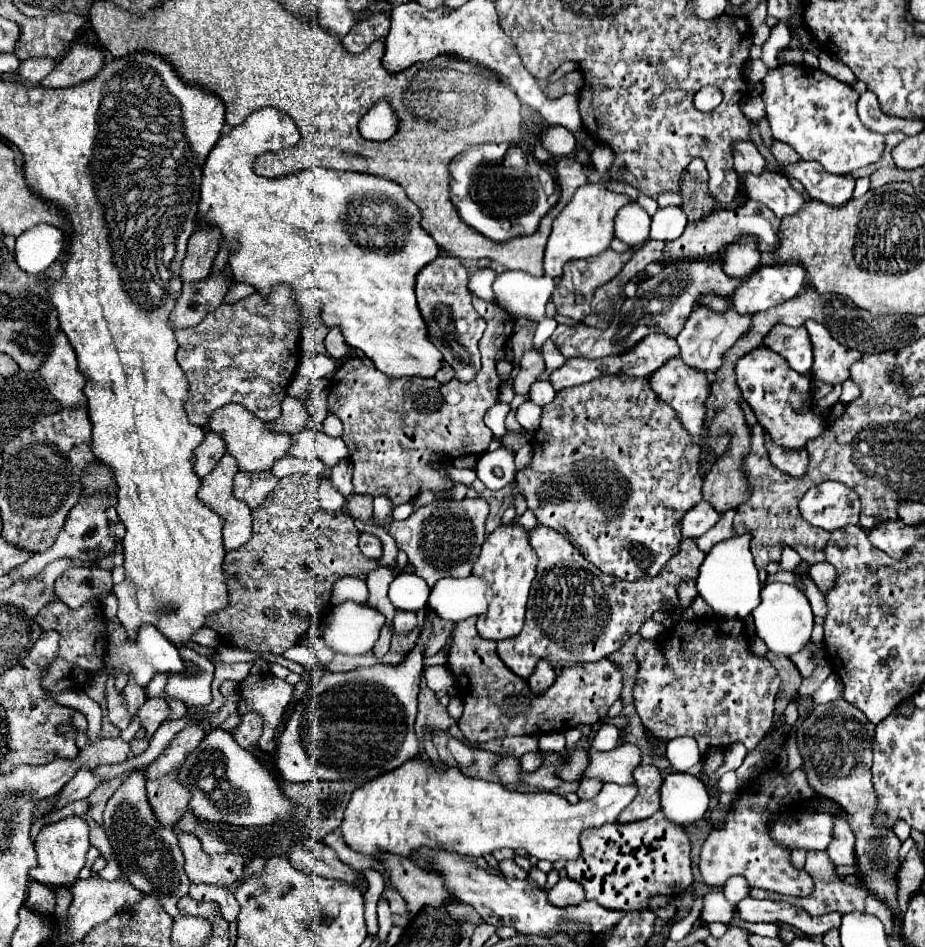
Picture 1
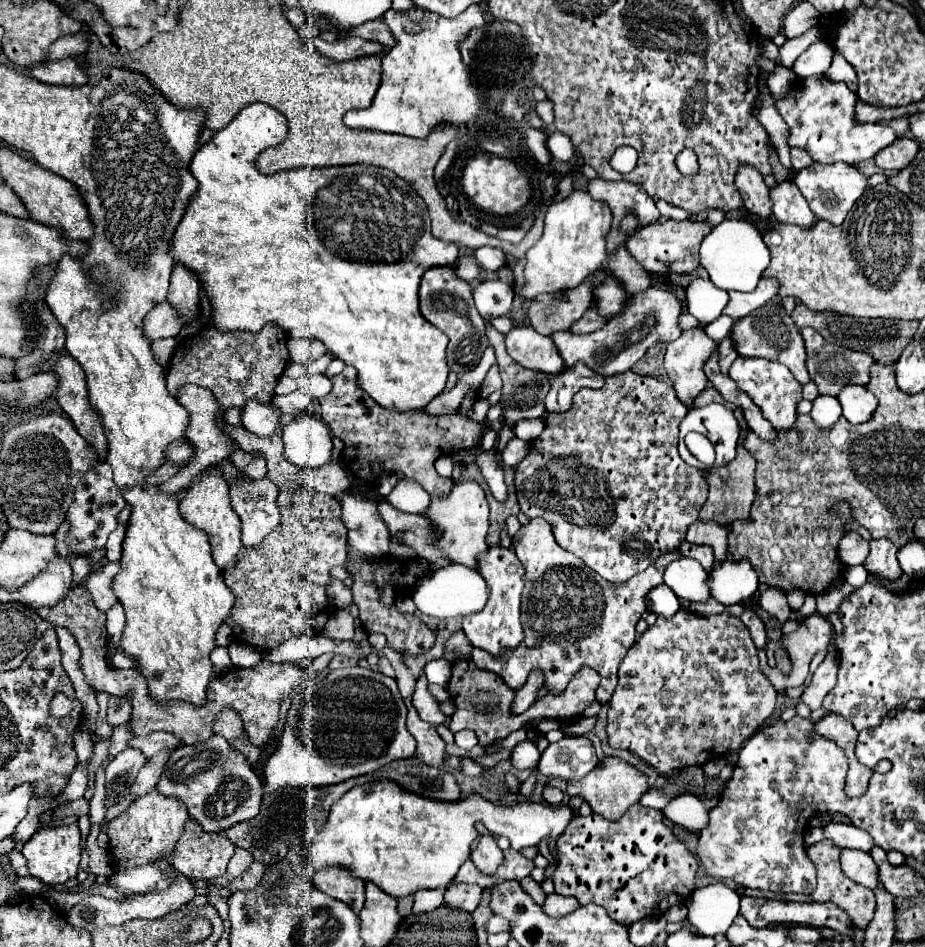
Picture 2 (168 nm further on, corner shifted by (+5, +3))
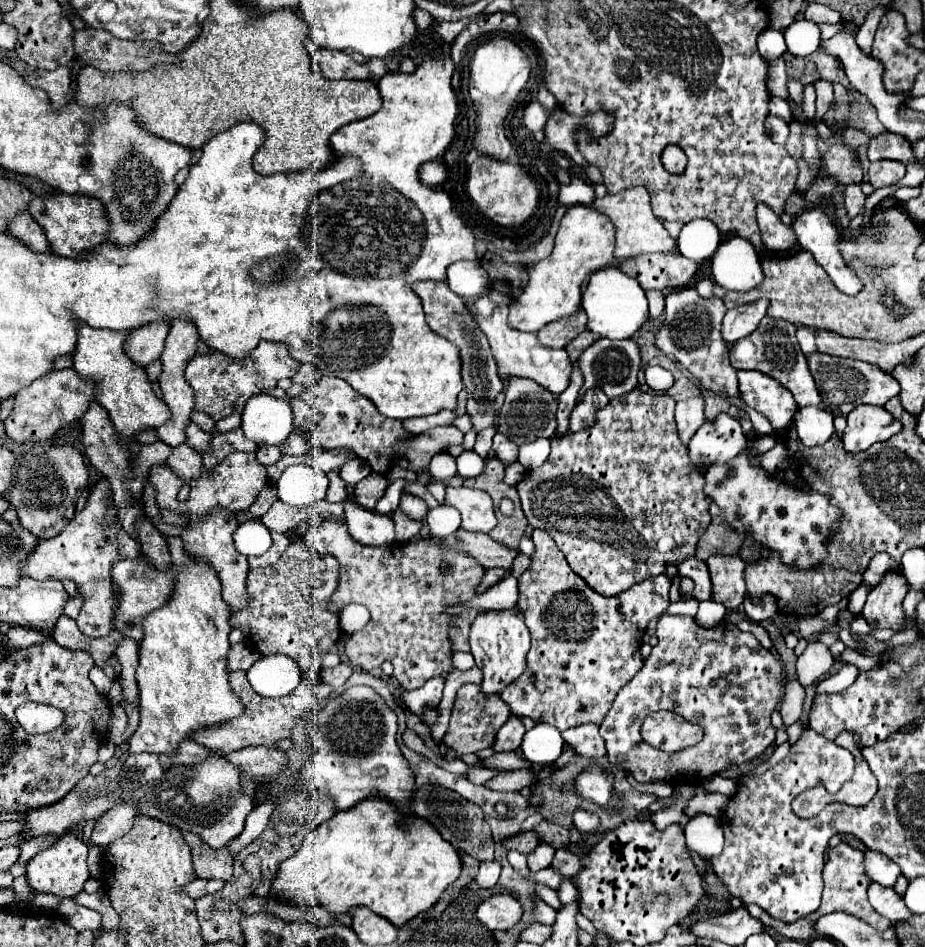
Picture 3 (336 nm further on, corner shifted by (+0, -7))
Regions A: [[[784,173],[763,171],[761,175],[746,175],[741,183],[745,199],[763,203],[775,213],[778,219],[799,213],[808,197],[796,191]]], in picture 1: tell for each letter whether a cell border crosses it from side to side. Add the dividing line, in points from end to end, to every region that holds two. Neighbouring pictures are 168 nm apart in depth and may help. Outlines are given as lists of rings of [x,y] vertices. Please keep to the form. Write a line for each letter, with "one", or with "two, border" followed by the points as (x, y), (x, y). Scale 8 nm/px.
A: one

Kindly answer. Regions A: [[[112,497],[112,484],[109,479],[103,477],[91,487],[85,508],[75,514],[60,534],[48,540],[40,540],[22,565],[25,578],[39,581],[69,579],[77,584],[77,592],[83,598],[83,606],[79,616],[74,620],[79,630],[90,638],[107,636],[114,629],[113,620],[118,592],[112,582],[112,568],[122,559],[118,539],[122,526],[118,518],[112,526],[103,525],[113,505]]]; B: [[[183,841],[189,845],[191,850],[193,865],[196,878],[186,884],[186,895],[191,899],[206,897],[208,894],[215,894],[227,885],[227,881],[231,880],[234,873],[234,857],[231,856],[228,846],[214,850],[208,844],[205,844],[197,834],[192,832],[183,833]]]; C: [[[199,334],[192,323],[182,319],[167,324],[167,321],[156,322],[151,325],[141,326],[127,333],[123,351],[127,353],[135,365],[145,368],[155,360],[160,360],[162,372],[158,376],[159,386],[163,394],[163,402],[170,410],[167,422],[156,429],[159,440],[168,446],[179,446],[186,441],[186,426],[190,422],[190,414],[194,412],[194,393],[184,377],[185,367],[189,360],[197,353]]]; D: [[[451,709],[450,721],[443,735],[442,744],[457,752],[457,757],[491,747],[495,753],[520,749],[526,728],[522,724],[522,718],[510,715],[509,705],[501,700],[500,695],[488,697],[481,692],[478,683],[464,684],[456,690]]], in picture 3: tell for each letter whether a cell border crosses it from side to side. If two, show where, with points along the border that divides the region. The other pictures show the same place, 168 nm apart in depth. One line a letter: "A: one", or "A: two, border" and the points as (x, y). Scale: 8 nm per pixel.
A: one
B: two, border (196, 877), (224, 879), (226, 881)
C: two, border (170, 324), (164, 341), (159, 358)
D: two, border (510, 715), (494, 735), (491, 743), (492, 746)

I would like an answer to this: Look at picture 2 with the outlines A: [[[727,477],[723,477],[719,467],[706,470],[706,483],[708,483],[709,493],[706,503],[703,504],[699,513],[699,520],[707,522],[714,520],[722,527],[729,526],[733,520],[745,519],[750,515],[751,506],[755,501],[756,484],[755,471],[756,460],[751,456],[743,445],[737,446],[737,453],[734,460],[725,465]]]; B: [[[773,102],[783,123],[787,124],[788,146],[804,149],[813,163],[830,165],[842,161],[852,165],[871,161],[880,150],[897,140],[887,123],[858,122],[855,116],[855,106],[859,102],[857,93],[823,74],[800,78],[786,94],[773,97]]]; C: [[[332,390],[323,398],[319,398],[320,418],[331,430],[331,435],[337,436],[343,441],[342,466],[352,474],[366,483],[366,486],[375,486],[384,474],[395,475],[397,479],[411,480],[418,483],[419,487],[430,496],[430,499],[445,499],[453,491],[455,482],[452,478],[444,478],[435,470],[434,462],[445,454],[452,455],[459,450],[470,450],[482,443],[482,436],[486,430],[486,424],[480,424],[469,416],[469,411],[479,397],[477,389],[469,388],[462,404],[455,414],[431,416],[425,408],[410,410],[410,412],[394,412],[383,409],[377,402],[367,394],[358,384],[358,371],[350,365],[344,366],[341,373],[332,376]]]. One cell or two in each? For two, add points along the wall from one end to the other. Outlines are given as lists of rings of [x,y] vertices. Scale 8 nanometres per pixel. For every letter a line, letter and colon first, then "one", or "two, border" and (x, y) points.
A: one
B: one
C: one

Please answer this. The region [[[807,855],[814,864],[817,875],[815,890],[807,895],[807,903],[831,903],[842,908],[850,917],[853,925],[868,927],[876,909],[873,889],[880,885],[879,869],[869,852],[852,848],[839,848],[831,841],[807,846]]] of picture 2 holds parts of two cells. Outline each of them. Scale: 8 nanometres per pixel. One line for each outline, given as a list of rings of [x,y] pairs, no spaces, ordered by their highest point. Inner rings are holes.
[[[826,839],[812,844],[812,846],[807,846],[808,858],[814,864],[817,875],[816,888],[807,895],[807,903],[831,903],[839,906],[850,917],[853,925],[866,928],[872,921],[876,909],[874,891],[846,877],[840,865],[840,852],[841,848]]]
[[[842,848],[840,865],[846,877],[866,888],[876,889],[880,885],[879,869],[869,852]]]

